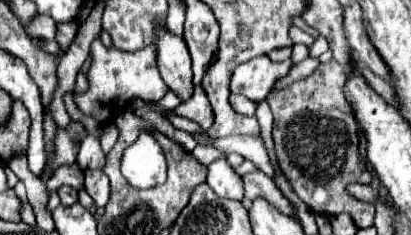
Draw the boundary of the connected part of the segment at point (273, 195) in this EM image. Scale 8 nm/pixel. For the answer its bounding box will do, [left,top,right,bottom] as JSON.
[241,171,293,217]

